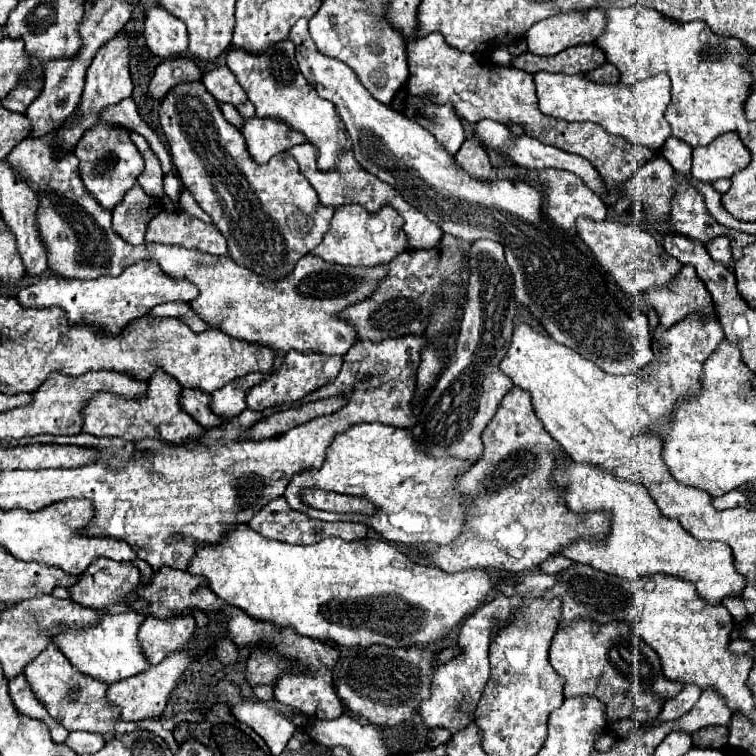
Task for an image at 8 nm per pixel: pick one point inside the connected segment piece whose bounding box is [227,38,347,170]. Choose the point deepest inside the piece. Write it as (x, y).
(273, 82)

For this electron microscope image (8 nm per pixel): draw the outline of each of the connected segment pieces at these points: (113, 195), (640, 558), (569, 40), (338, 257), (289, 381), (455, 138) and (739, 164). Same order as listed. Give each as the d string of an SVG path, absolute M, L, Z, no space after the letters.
M97 122L97 126L89 128L89 132L81 136L81 144L77 144L75 154L79 158L79 172L85 188L107 210L113 210L115 204L119 204L119 200L125 196L125 192L133 188L137 176L145 166L143 156L129 138L129 130L121 126L109 126L105 122Z
M559 462L555 472L553 472L553 484L563 490L567 506L573 508L575 512L591 512L591 510L609 510L609 512L613 512L611 514L611 530L609 530L605 542L595 542L593 544L593 542L583 542L581 540L581 542L571 544L569 548L565 548L563 556L571 558L573 562L593 566L595 570L601 570L605 574L619 576L619 578L625 578L625 580L639 580L647 574L677 576L681 580L691 582L697 588L699 596L707 604L721 604L725 598L731 598L731 596L743 598L745 576L735 570L731 548L723 542L697 540L697 538L689 536L677 520L669 520L661 514L659 506L653 502L653 498L649 496L649 492L641 484L621 482L621 480L617 480L615 476L611 476L609 472L605 472L599 466L589 466L589 464L579 464L579 462L571 462L567 466L563 466Z
M591 8L591 10L581 10L581 12L577 12L577 10L559 12L551 18L545 18L541 22L533 24L529 28L529 34L525 40L529 44L529 52L533 52L537 56L553 56L553 54L559 54L565 48L571 48L577 44L597 42L597 36L601 36L605 30L605 24L607 24L607 16L605 16L605 10L601 10L601 8Z
M345 204L335 210L329 232L311 254L323 258L325 262L335 262L341 266L377 266L389 264L397 254L405 250L407 236L401 228L401 216L397 216L397 212L389 208L389 204L381 206L381 210L375 214L367 212L359 204Z
M291 350L285 354L285 362L281 370L273 376L269 376L265 382L253 386L247 394L247 408L263 412L267 406L281 406L289 402L297 402L309 392L315 392L317 388L333 382L341 370L343 356L321 356L321 354L303 354L297 350Z
M409 96L405 114L427 128L451 154L465 142L465 130L451 104L435 104L429 96Z
M725 132L711 144L693 148L693 178L713 182L731 178L733 172L747 168L751 162L749 148L741 142L737 132Z

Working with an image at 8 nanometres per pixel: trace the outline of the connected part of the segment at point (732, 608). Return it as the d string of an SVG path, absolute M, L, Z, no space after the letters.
M725 600L725 608L731 612L731 616L741 622L747 618L747 610L745 610L745 604L741 600Z

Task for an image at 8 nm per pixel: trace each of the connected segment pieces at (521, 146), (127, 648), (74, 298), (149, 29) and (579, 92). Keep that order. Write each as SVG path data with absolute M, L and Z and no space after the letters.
M481 120L477 122L475 126L475 134L481 138L481 142L487 146L487 148L493 148L497 150L505 160L517 164L517 166L525 166L525 168L535 168L535 170L541 170L541 168L561 168L561 170L567 170L567 172L573 172L575 176L579 176L587 188L593 188L593 192L597 192L597 196L605 196L609 190L601 178L601 174L597 172L597 168L593 168L593 164L577 154L569 154L569 152L563 152L555 146L547 146L547 144L541 144L537 140L533 140L531 136L521 136L521 138L515 138L511 136L509 128L503 126L501 122L495 122L495 120Z
M139 612L105 614L101 624L93 628L85 628L85 632L69 632L69 628L65 628L65 632L53 638L53 644L57 644L61 652L69 658L69 662L83 674L89 674L105 684L113 684L137 676L151 666L137 640L137 632L143 622L145 616L141 616Z
M145 260L129 266L121 276L101 276L95 280L57 280L45 278L33 286L19 290L17 300L27 308L61 306L73 324L99 324L103 332L119 334L129 322L141 318L157 304L165 302L193 302L199 296L197 286L189 280L175 280L167 276L155 260Z
M159 6L147 10L145 18L145 40L149 50L161 60L177 58L187 50L187 28L175 16L169 16Z
M537 72L533 74L539 110L547 116L561 118L567 122L597 122L607 132L625 136L635 144L647 146L651 150L661 150L665 140L671 136L671 126L665 120L665 110L671 102L671 80L669 76L657 74L647 80L637 82L635 86L627 86L623 82L617 84L597 84L583 74L567 76L562 73Z

